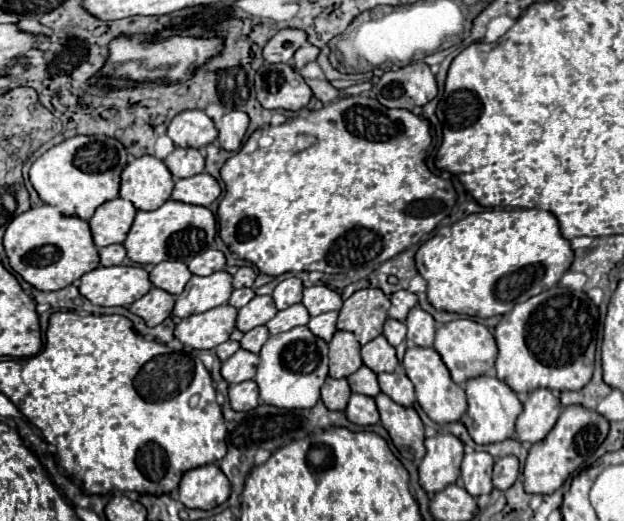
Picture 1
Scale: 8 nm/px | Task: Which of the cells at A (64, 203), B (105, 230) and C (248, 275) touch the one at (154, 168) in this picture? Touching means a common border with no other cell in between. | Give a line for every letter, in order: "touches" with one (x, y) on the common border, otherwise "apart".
A: touches (120, 177)
B: touches (130, 202)
C: apart

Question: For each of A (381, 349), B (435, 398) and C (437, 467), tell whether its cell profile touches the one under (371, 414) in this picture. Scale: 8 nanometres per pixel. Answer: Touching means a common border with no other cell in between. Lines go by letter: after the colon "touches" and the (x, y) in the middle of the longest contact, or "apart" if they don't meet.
A: apart
B: apart
C: apart

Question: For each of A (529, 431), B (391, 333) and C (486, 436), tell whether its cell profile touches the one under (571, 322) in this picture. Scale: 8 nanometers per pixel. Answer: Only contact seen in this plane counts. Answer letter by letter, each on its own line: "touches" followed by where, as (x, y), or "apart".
A: touches (541, 387)
B: apart
C: touches (506, 384)

